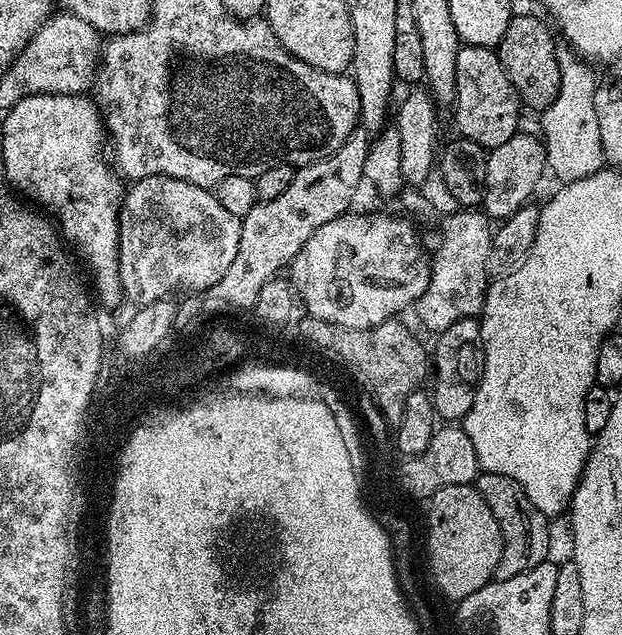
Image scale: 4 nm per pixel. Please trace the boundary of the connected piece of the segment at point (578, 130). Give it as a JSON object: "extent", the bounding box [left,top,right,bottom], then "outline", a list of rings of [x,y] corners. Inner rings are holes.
{"extent":[540,49,604,183],"outline":[[[563,49],[558,52],[560,61],[560,91],[551,106],[546,107],[540,114],[540,130],[545,144],[546,166],[559,179],[558,182],[566,183],[571,180],[581,180],[591,173],[604,168],[604,155],[602,153],[602,137],[599,134],[598,113],[595,111],[597,85],[590,67],[584,60],[576,59],[570,50]]]}

